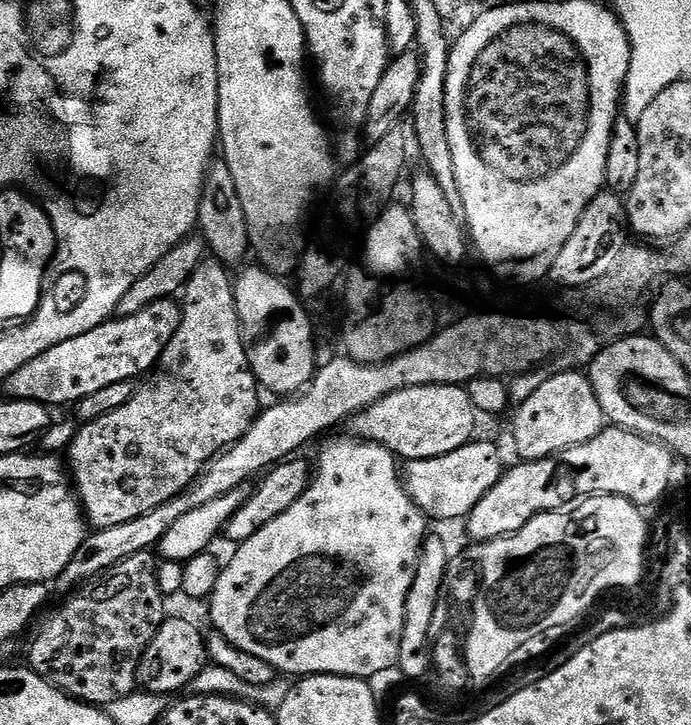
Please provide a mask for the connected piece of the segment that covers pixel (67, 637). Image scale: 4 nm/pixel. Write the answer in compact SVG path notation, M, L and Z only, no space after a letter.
M151 551L134 554L84 590L89 592L69 595L72 597L33 638L27 667L83 704L107 706L137 691L140 659L166 619L166 598L158 584L158 560L152 555Z

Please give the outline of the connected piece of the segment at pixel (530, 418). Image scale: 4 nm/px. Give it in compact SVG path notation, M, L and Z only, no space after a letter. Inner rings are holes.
M580 370L549 375L548 380L542 382L542 386L538 386L538 390L534 390L534 394L530 394L530 398L526 398L515 411L512 440L521 461L556 456L590 442L606 427L604 411L594 394L592 381Z

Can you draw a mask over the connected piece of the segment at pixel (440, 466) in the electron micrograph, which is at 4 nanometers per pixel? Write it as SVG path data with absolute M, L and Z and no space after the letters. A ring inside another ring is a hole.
M473 439L471 444L462 446L450 454L442 454L438 458L426 458L425 460L409 460L406 464L406 487L412 500L419 506L425 515L433 521L436 520L460 520L463 521L482 502L482 498L504 477L506 463L500 448L491 444L488 440Z

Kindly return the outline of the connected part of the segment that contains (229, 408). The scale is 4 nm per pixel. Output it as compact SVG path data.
M206 258L202 261L198 266L198 270L194 270L190 282L182 293L182 307L184 309L182 326L178 326L178 334L174 334L170 346L166 346L166 350L162 354L158 365L158 371L147 381L149 384L145 388L143 386L139 387L130 402L126 402L126 406L118 406L118 410L114 410L114 414L106 414L97 420L87 421L77 429L76 437L73 438L72 444L66 450L66 460L70 465L70 476L74 481L76 494L80 498L87 523L93 529L99 530L112 526L122 526L122 522L130 522L134 518L142 518L146 514L153 512L154 509L160 508L166 502L170 502L180 492L185 492L199 478L205 465L215 460L221 450L237 444L250 430L257 416L260 415L262 403L260 404L259 394L261 395L261 393L258 391L256 375L252 373L252 367L248 364L248 349L244 342L244 332L240 328L240 319L236 309L234 276L233 273L230 274L228 272L231 271L221 260Z

